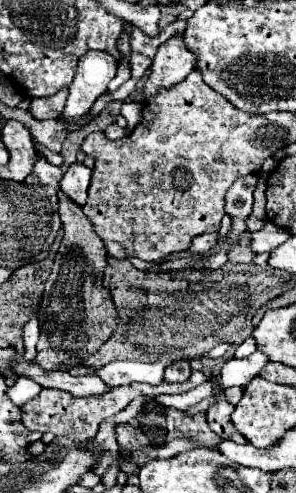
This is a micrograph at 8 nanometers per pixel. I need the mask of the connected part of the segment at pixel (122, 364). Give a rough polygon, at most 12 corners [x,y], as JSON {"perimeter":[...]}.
{"perimeter":[[113,361],[79,375],[99,375],[107,385],[145,381],[159,385],[167,363]]}

